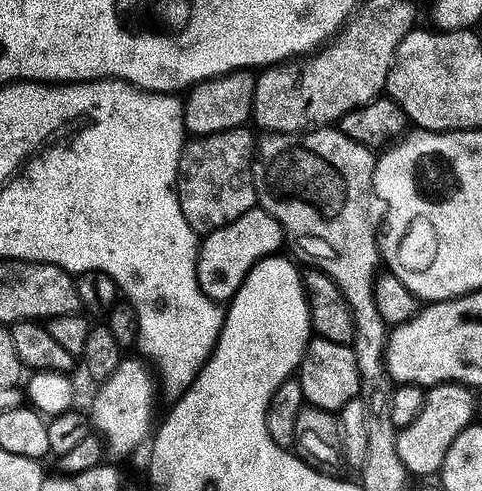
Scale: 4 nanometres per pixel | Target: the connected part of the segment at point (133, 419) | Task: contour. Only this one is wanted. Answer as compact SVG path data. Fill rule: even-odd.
M123 358L116 373L99 386L100 391L93 399L90 411L88 410L91 428L104 438L104 457L112 465L122 464L145 442L147 444L156 427L158 383L149 364L138 359Z

